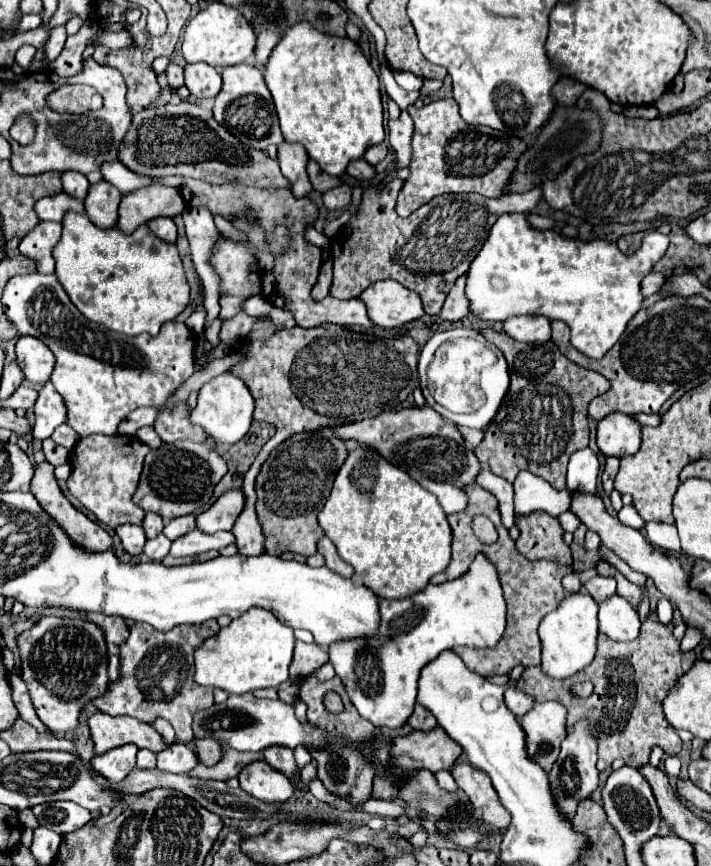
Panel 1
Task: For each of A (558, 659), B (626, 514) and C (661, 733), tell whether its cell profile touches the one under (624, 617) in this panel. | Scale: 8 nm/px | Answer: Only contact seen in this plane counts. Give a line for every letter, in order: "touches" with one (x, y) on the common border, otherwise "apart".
A: touches (597, 618)
B: apart
C: touches (621, 641)

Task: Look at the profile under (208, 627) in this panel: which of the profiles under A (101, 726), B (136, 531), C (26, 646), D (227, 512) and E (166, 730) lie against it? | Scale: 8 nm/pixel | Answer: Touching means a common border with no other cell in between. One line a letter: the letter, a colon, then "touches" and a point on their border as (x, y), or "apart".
A: touches (125, 714)
B: apart
C: touches (102, 695)
D: apart
E: touches (168, 722)

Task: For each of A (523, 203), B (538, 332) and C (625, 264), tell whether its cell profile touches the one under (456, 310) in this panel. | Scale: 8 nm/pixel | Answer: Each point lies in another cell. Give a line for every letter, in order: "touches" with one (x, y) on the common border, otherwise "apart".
A: touches (448, 292)
B: apart
C: touches (465, 293)

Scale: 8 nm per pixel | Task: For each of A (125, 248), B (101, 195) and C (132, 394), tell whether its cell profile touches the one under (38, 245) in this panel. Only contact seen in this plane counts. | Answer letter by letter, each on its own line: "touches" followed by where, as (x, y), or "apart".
A: touches (55, 247)
B: apart
C: touches (44, 273)

